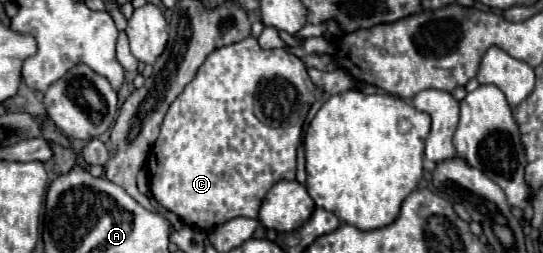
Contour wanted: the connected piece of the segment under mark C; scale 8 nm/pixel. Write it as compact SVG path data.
M251 36L233 46L217 48L169 106L161 134L151 148L157 166L155 170L147 166L147 174L157 204L201 230L211 230L237 216L257 218L267 190L279 180L295 180L297 146L313 90L305 64L283 48L263 50Z

